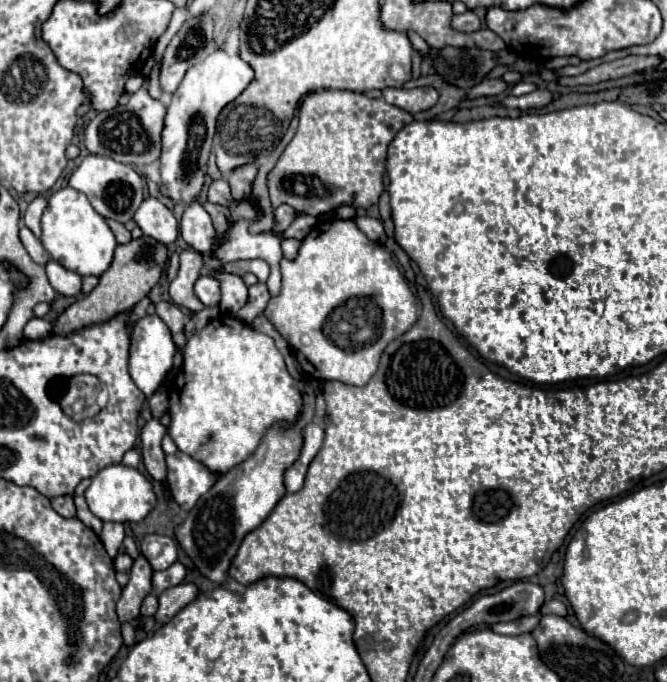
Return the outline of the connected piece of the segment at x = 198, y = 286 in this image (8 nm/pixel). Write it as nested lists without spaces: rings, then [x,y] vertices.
[[[202,276],[196,280],[193,291],[204,306],[214,306],[220,300],[220,288],[216,286],[218,286],[218,280],[214,280],[212,276]]]

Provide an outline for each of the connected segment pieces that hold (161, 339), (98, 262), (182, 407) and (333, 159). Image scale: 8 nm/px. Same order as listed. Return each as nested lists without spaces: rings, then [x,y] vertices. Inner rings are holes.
[[[146,314],[136,322],[132,332],[132,346],[130,346],[130,376],[146,396],[152,396],[156,388],[162,384],[164,376],[172,368],[174,352],[176,352],[176,344],[172,340],[172,332],[158,314]]]
[[[60,188],[48,200],[48,206],[42,214],[42,246],[48,254],[60,262],[66,270],[72,270],[80,276],[102,276],[112,262],[116,238],[110,232],[104,218],[90,206],[88,198],[74,188]]]
[[[220,314],[220,316],[216,316],[214,320],[210,320],[210,324],[208,324],[208,326],[204,326],[204,328],[202,328],[202,330],[198,330],[198,332],[194,332],[194,334],[186,340],[182,370],[180,370],[178,378],[174,380],[174,386],[172,386],[170,394],[168,394],[168,402],[170,402],[170,404],[168,404],[168,414],[170,414],[168,434],[170,434],[170,438],[174,440],[174,444],[178,446],[178,450],[180,450],[180,452],[184,452],[184,454],[192,456],[192,458],[194,458],[194,460],[198,460],[200,464],[204,464],[208,470],[224,474],[224,472],[232,470],[234,466],[242,464],[246,458],[250,458],[250,456],[254,454],[254,450],[258,448],[258,444],[260,444],[262,436],[266,434],[266,430],[268,430],[270,426],[278,424],[278,426],[282,426],[282,428],[288,428],[288,426],[296,420],[296,416],[298,416],[298,412],[300,412],[300,408],[302,408],[302,404],[300,404],[300,398],[302,398],[300,388],[302,388],[302,384],[300,384],[298,380],[294,380],[294,378],[288,374],[286,364],[284,364],[284,358],[282,358],[280,350],[276,348],[274,340],[272,340],[270,336],[256,332],[252,326],[244,324],[242,320],[236,320],[234,316]]]
[[[322,90],[308,94],[298,110],[298,128],[294,138],[288,142],[284,152],[280,154],[276,166],[268,172],[268,192],[272,206],[280,204],[292,206],[298,214],[320,216],[336,210],[342,204],[354,208],[370,208],[378,202],[384,190],[384,172],[386,172],[386,150],[394,140],[400,128],[410,124],[412,114],[386,104],[382,98],[372,100],[364,94],[350,90]]]

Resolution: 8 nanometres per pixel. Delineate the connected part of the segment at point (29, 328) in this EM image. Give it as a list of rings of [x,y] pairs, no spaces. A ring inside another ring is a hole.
[[[32,318],[24,328],[24,336],[28,340],[40,340],[42,336],[48,336],[50,332],[52,332],[52,324],[44,318]]]

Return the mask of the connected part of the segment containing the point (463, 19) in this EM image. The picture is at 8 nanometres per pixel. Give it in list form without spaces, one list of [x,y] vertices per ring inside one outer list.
[[[466,10],[464,14],[454,14],[452,28],[458,32],[476,32],[480,28],[480,18],[472,10]]]

